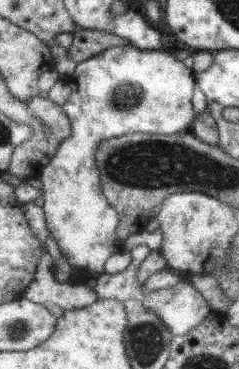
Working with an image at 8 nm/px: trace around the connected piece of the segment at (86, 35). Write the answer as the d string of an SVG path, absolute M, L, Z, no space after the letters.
M75 25L73 32L73 41L68 48L68 56L74 62L82 63L95 56L100 52L114 48L114 46L128 46L130 42L112 33L106 33L101 30L88 30L81 26Z

